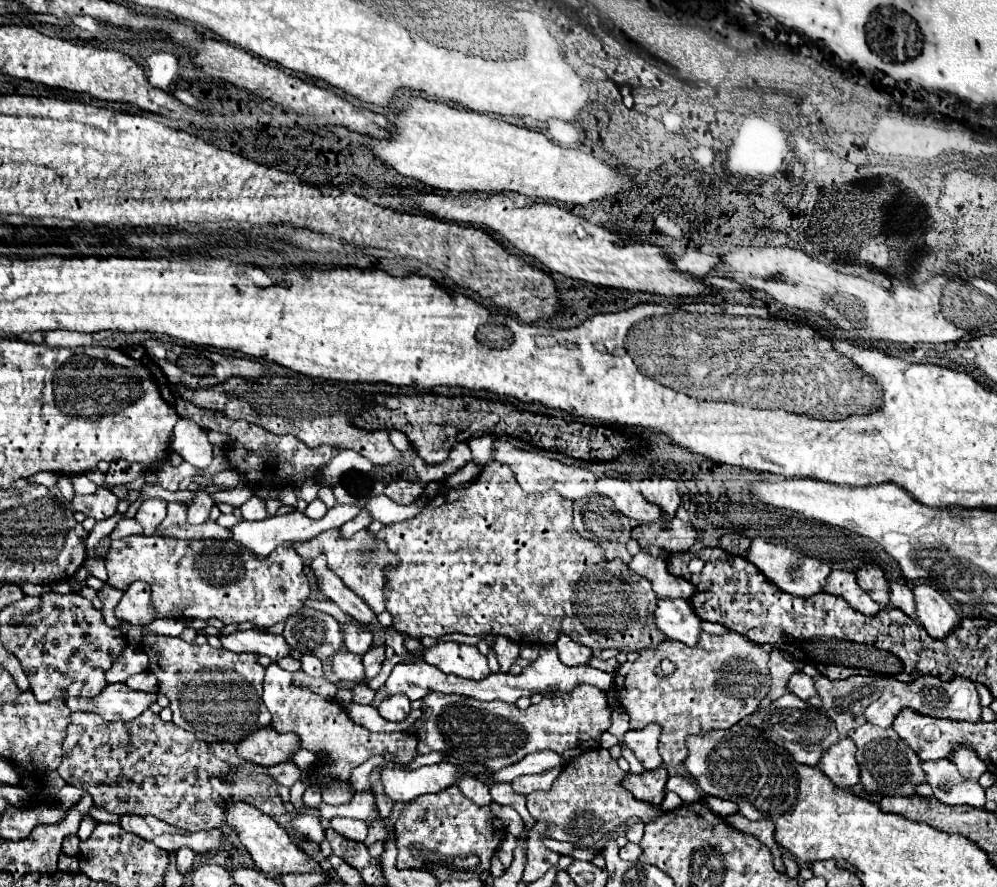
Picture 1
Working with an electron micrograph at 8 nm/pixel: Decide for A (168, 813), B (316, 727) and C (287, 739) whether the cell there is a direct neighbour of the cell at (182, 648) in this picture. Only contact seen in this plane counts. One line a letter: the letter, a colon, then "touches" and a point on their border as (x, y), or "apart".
A: touches (190, 732)
B: touches (263, 700)
C: touches (252, 732)

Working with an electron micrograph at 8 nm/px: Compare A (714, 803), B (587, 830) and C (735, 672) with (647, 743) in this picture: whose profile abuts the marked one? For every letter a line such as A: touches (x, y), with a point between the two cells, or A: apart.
A: apart
B: apart
C: touches (657, 740)

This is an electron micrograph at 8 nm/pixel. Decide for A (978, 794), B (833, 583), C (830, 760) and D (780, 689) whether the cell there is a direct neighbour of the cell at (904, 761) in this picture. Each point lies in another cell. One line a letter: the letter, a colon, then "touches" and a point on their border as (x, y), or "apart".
A: touches (924, 771)
B: apart
C: touches (855, 758)
D: apart

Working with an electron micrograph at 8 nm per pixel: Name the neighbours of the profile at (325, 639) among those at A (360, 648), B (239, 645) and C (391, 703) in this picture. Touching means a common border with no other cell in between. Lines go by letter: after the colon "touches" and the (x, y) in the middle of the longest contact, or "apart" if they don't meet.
A: touches (343, 637)
B: touches (286, 641)
C: apart

